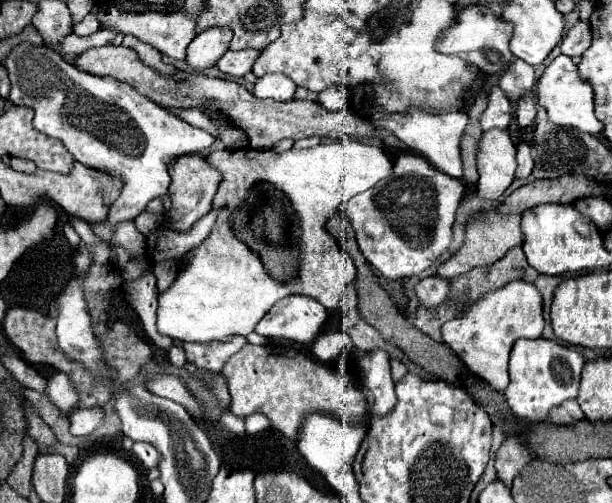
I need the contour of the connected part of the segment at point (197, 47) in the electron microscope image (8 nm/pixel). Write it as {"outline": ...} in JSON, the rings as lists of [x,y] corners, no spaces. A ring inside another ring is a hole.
{"outline":[[[212,26],[212,28],[206,28],[204,32],[196,34],[188,46],[186,62],[196,70],[214,66],[216,58],[220,58],[220,54],[224,54],[228,50],[232,34],[234,32],[230,28],[222,28],[222,26]]]}

